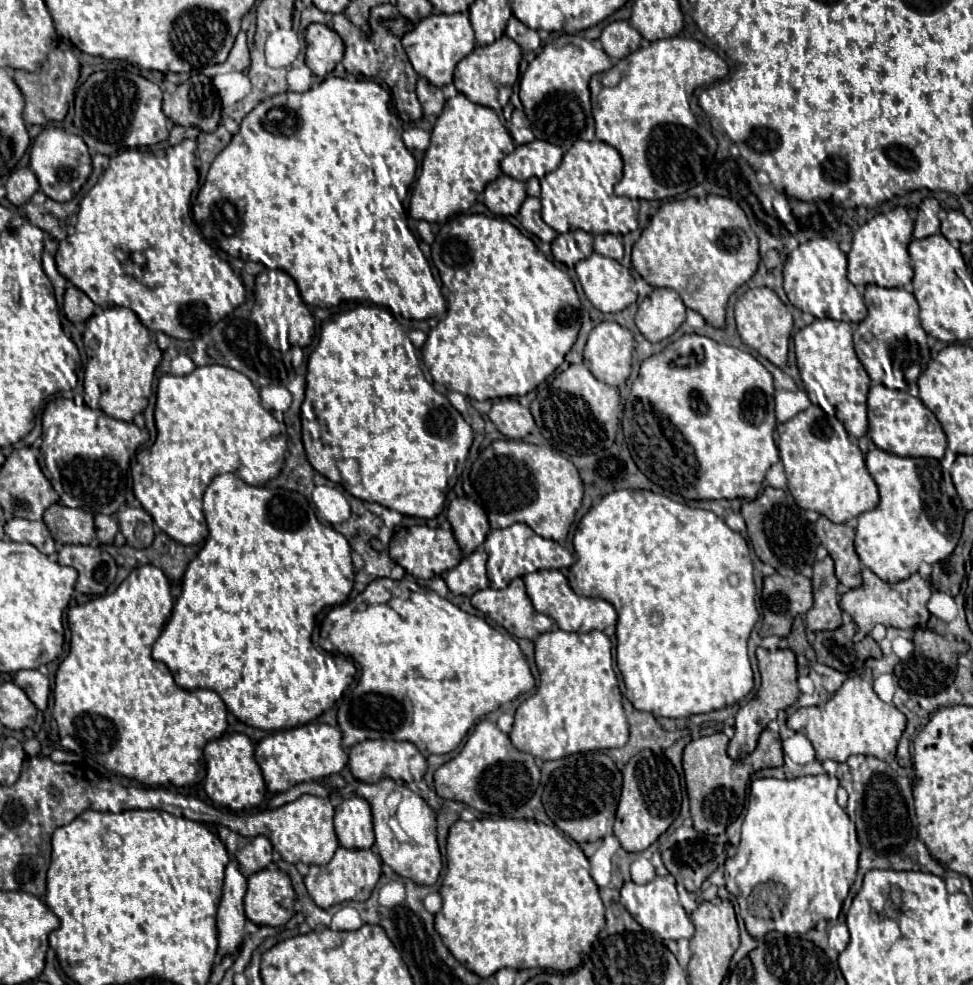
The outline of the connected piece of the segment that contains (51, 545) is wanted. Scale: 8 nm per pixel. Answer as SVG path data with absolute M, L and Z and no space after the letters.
M11 518L5 524L5 534L15 542L29 542L43 554L55 554L55 542L43 522L31 522L23 518Z

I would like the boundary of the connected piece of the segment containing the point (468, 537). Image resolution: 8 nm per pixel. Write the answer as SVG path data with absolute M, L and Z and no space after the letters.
M471 498L451 500L447 518L465 556L475 552L475 548L479 548L485 541L489 532L489 520L483 508L477 506Z

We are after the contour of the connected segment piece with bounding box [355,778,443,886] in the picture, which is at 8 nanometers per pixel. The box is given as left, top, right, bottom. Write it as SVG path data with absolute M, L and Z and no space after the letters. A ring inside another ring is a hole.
M383 778L379 780L377 784L363 784L363 782L355 782L355 796L361 796L365 798L369 804L371 804L371 810L373 810L373 830L375 836L375 848L378 851L380 859L393 868L393 872L397 872L399 876L403 878L411 878L415 884L435 884L437 878L439 878L439 872L441 872L441 852L439 852L439 844L437 844L437 836L435 836L435 812L427 806L427 802L411 792L405 784L401 782L395 782L391 778ZM399 790L403 794L403 800L401 804L397 806L397 818L399 818L399 824L407 830L407 834L411 836L411 842L409 844L401 844L395 840L391 828L387 826L387 820L389 820L389 812L387 812L387 806L385 806L385 798Z

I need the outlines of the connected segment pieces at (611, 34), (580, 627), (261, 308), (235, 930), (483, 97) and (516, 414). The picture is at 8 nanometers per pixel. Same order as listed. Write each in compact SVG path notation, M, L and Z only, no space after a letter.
M617 20L607 24L599 40L603 44L603 50L617 60L629 56L641 46L641 34L627 20Z
M539 570L533 574L525 574L523 582L527 586L527 596L537 612L543 612L545 616L553 618L557 626L565 632L577 632L587 634L591 630L605 630L607 626L613 626L617 622L615 608L601 598L587 598L579 596L571 590L567 578L559 570Z
M265 270L255 278L255 306L251 310L251 318L269 347L275 350L286 352L291 346L303 348L311 342L311 332L314 332L313 316L299 296L295 280L283 270Z
M231 860L225 868L225 886L217 912L217 928L219 928L219 956L233 954L243 942L243 926L247 922L243 912L243 896L245 896L247 880L239 872L239 864Z
M501 36L493 44L477 46L469 56L465 56L455 68L453 84L471 102L493 108L497 114L501 114L505 102L503 98L509 100L513 84L519 78L519 62L521 62L521 48L509 36Z
M501 398L493 402L493 408L489 412L489 420L497 426L501 434L513 440L521 440L529 436L535 422L529 408L521 406L517 398Z

